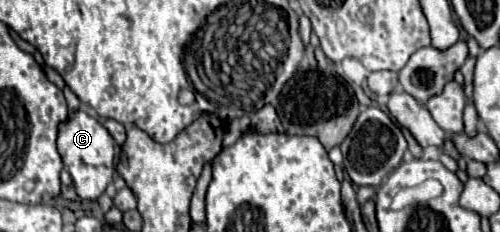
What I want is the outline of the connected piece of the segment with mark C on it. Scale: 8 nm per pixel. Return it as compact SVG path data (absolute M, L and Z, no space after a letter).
M77 110L73 118L67 120L67 124L61 126L59 130L59 138L57 138L57 148L59 154L63 158L65 168L69 170L77 196L81 200L97 200L107 184L113 180L113 172L115 172L115 164L113 164L113 138L111 134L103 128L103 124L91 116L87 116L83 110Z

